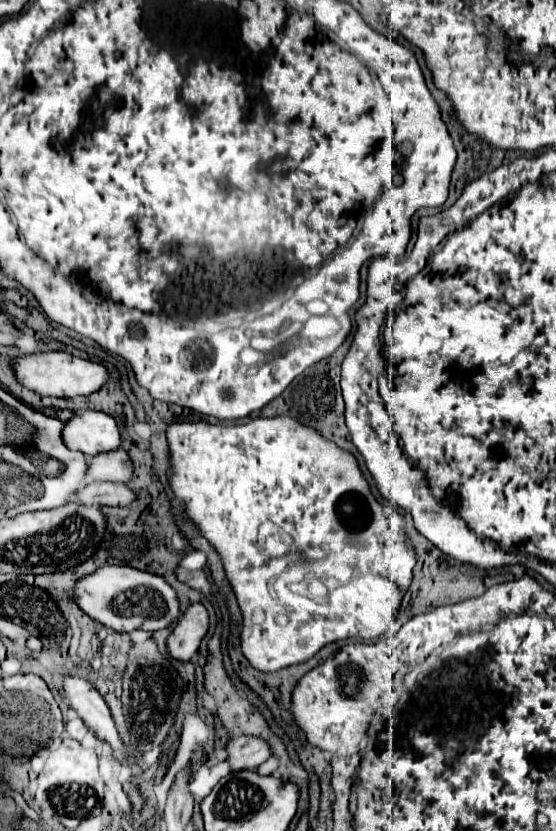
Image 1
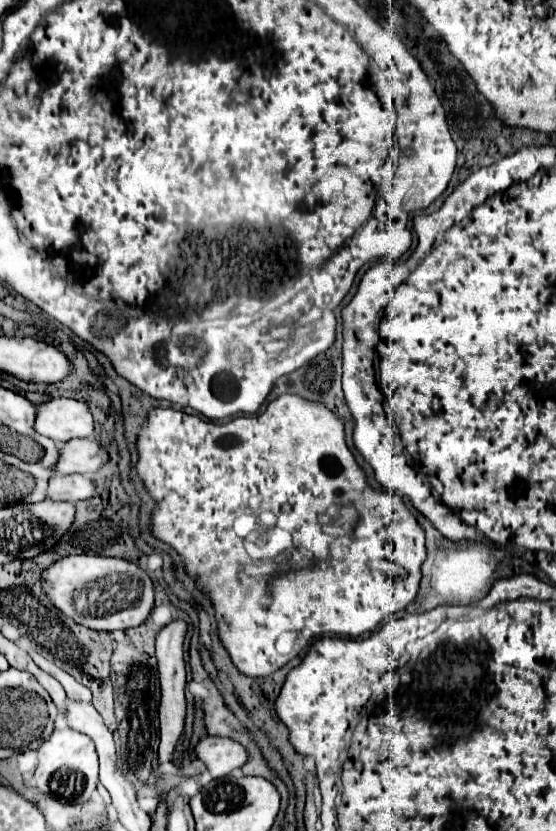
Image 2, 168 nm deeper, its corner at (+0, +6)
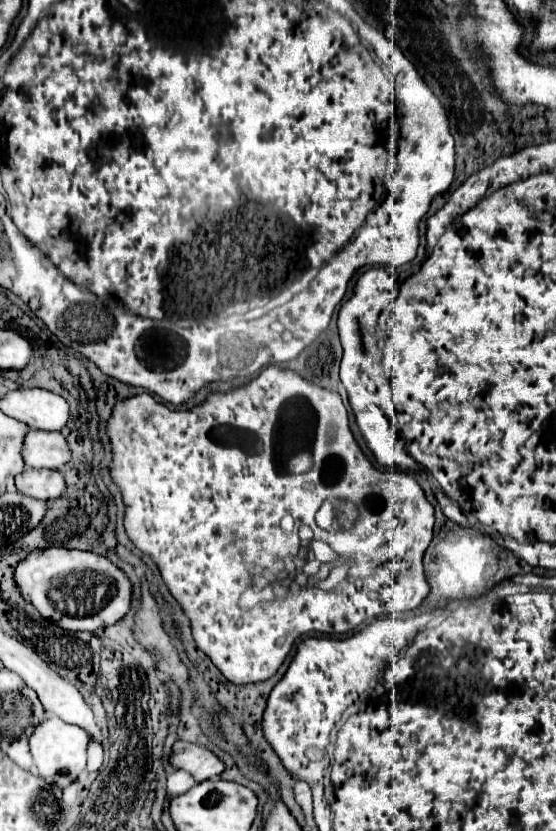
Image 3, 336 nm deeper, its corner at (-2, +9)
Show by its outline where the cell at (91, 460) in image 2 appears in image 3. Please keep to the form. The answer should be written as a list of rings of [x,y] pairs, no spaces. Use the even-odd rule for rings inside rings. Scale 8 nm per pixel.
[[[29,429],[23,441],[23,461],[31,469],[57,469],[71,459],[67,441],[57,431]]]

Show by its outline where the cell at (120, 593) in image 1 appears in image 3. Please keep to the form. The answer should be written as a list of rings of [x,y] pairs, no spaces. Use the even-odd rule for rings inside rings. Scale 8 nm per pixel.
[[[65,547],[35,549],[17,563],[13,581],[23,599],[27,599],[41,617],[55,621],[65,631],[95,631],[113,625],[129,611],[131,583],[127,575],[109,559],[89,551]]]

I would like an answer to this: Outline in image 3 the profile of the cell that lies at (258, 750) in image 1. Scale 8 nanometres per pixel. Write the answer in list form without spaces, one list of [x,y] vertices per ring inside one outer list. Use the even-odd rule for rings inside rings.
[[[175,741],[171,747],[171,755],[169,755],[169,765],[173,769],[183,769],[189,775],[193,775],[193,779],[197,783],[207,781],[217,777],[225,765],[203,745],[197,743],[185,743],[185,741]]]

